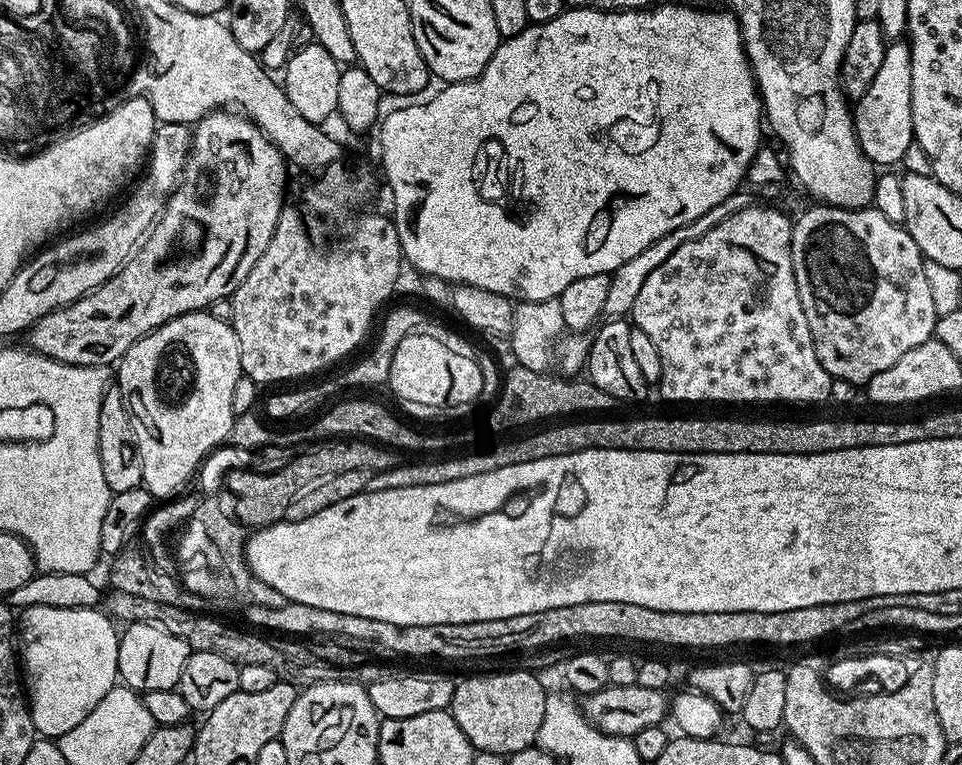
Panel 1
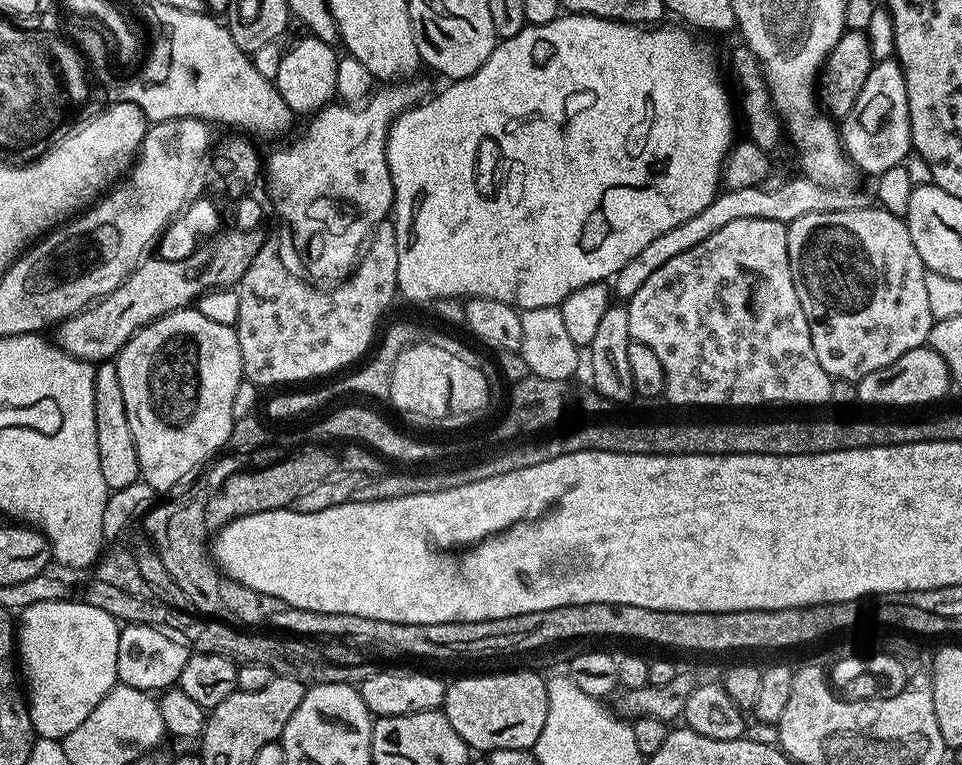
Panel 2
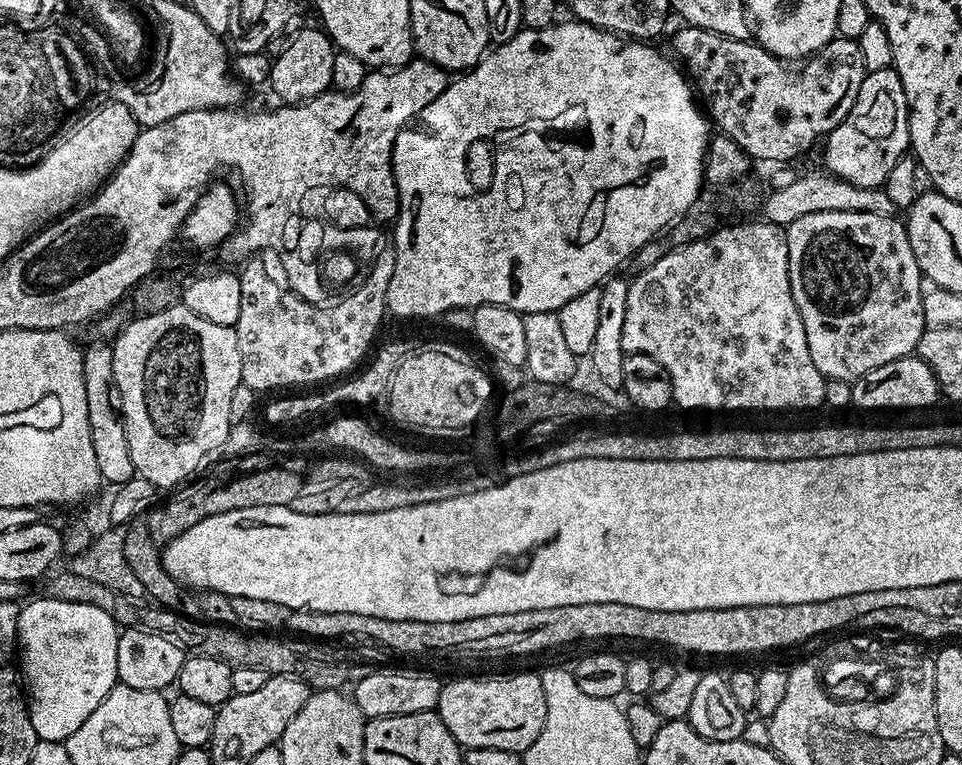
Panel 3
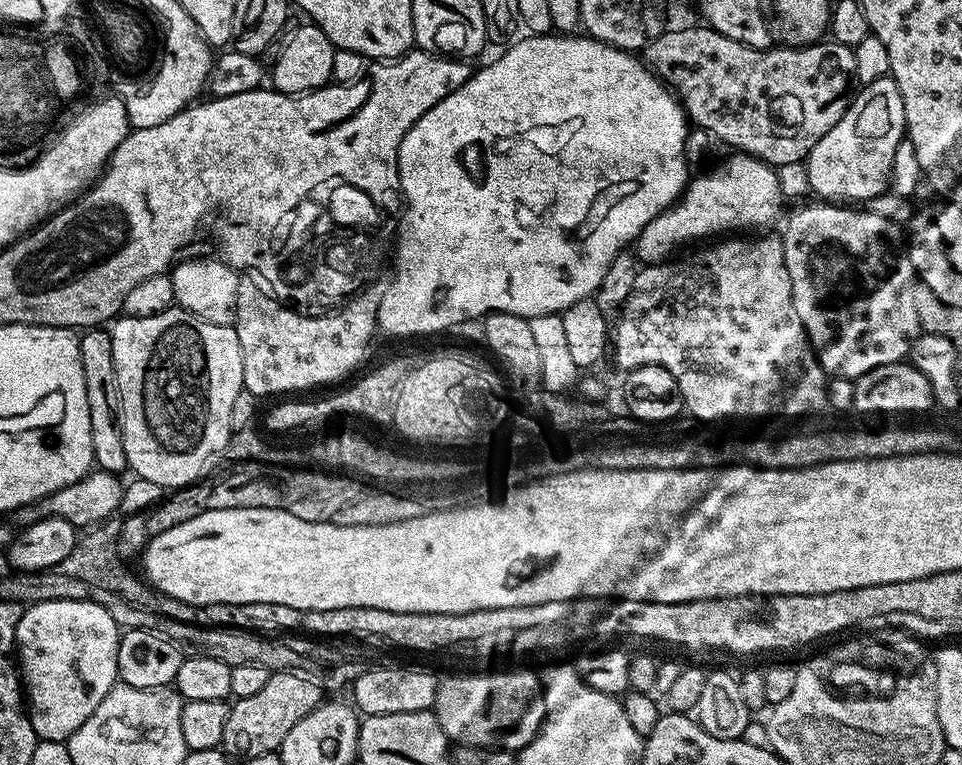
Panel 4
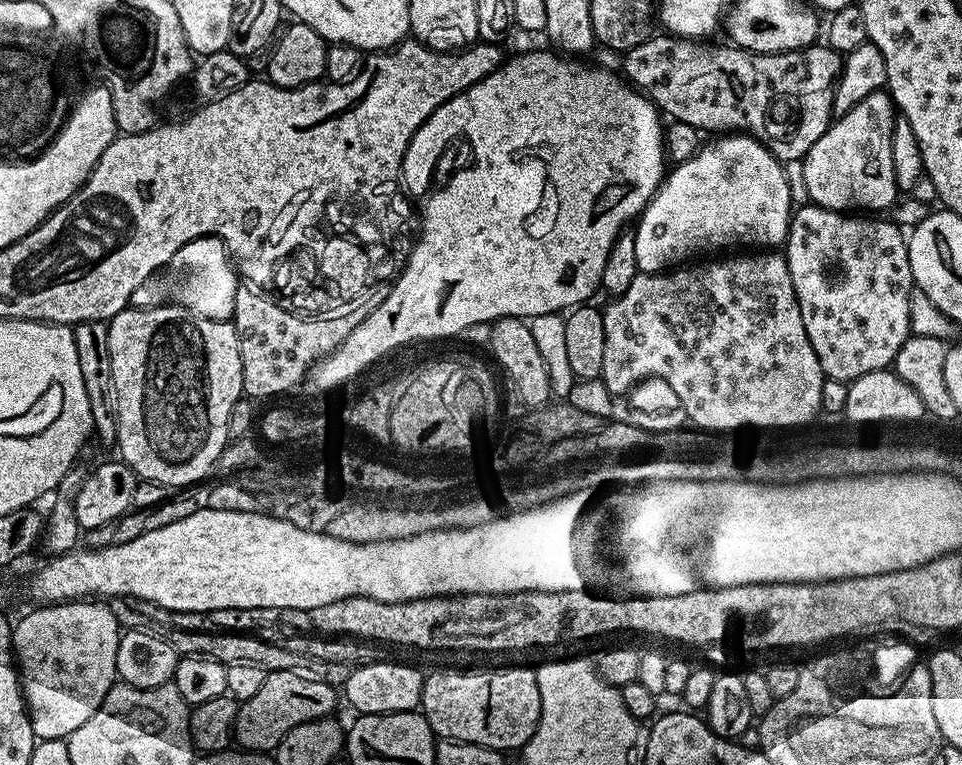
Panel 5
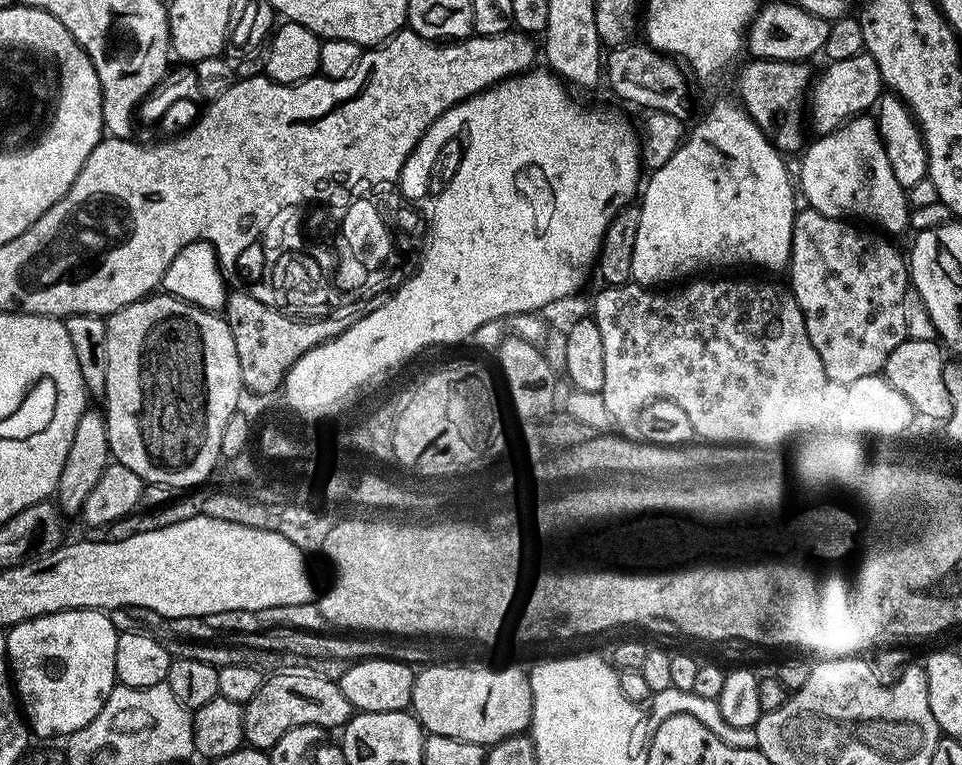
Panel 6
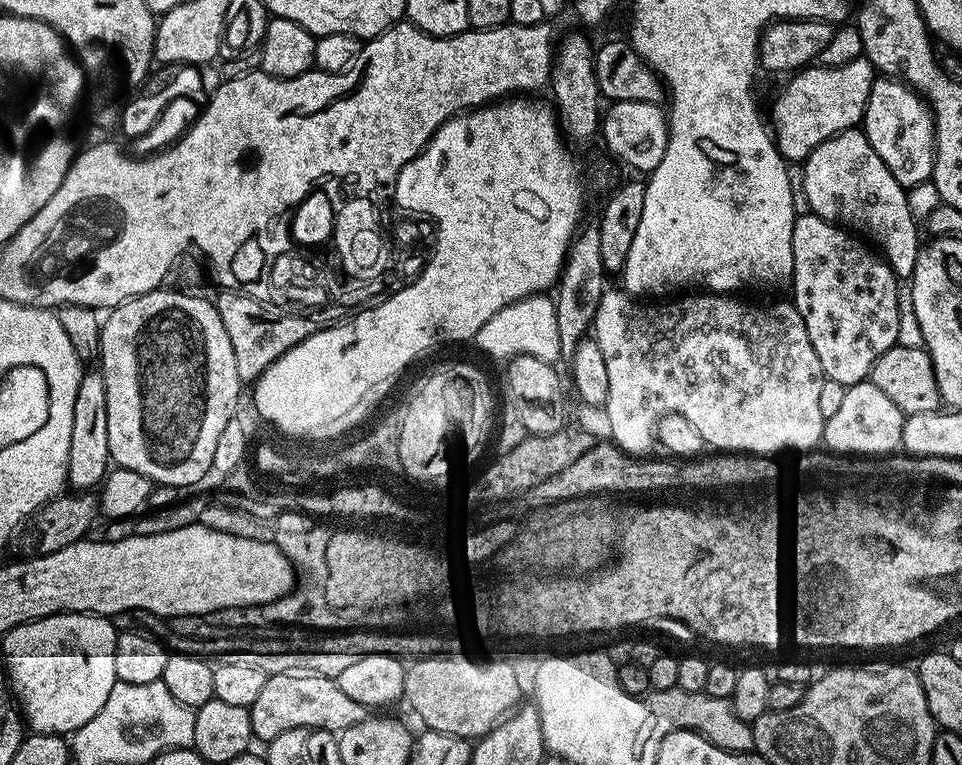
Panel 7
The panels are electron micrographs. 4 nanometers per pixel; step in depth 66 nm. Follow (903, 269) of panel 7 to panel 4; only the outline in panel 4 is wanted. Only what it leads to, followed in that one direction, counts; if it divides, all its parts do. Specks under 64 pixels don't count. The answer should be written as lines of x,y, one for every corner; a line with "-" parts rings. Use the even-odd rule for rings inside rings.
891,75
878,78
874,82
863,85
853,95
846,114
832,129
819,140
814,150
808,155
808,186
813,193
817,192
824,202
867,202
878,198
883,192
889,191
892,183
892,167
894,166
894,150
906,139
904,126
904,103
902,94
898,94
898,86

